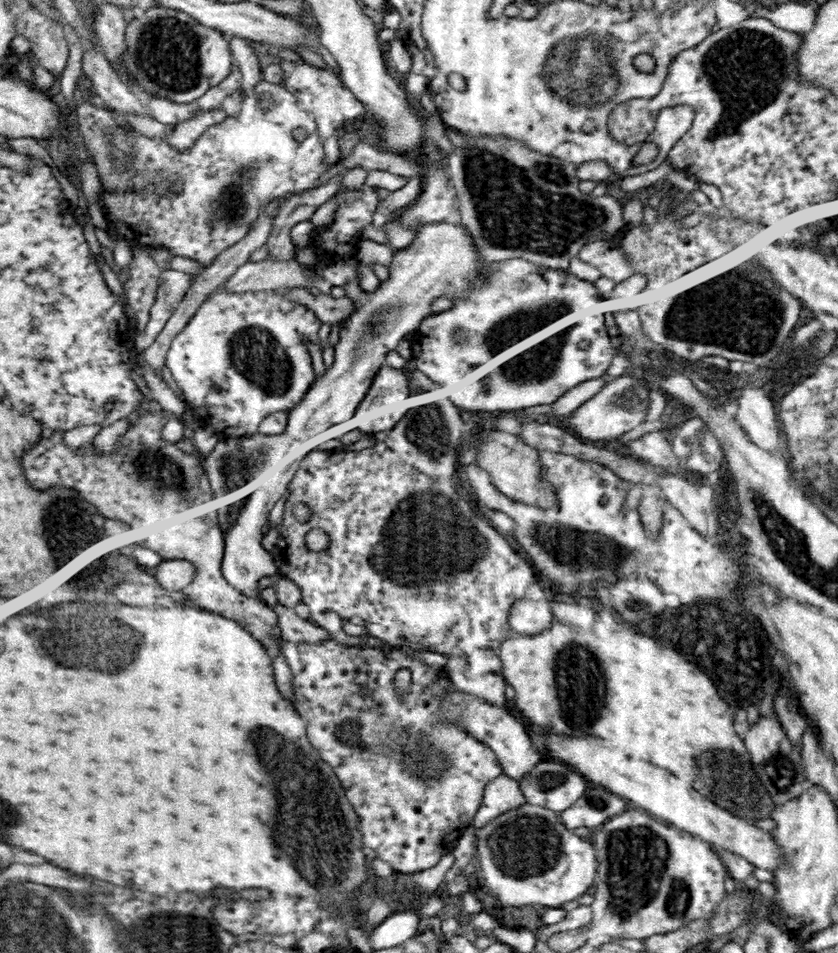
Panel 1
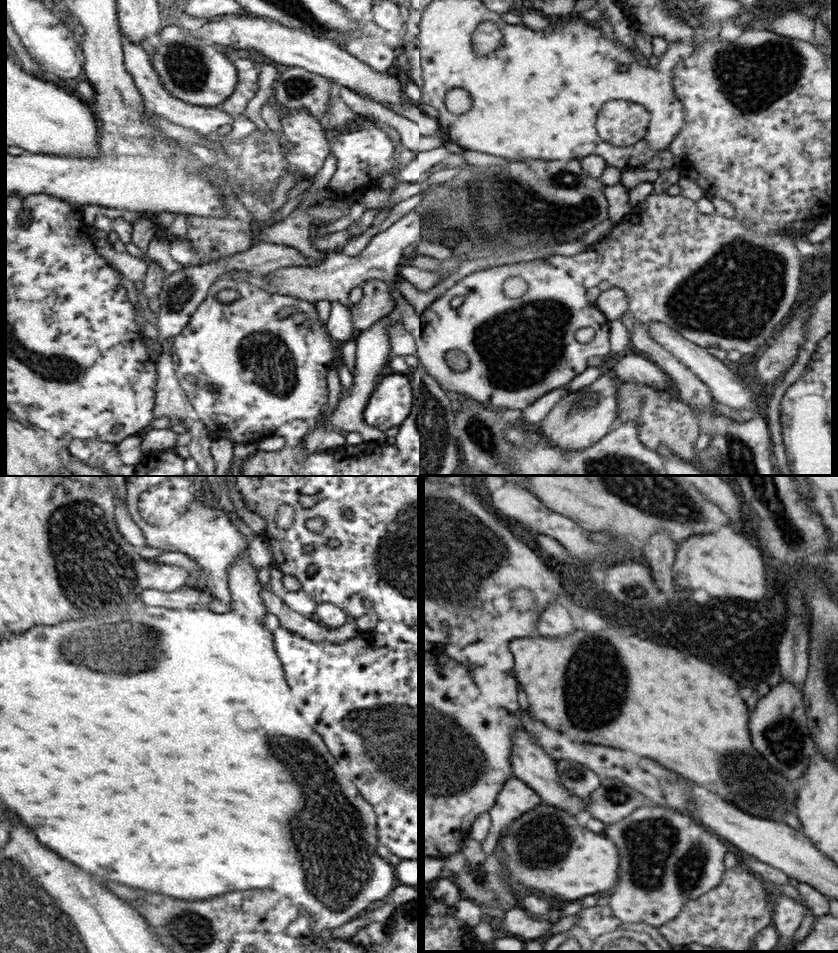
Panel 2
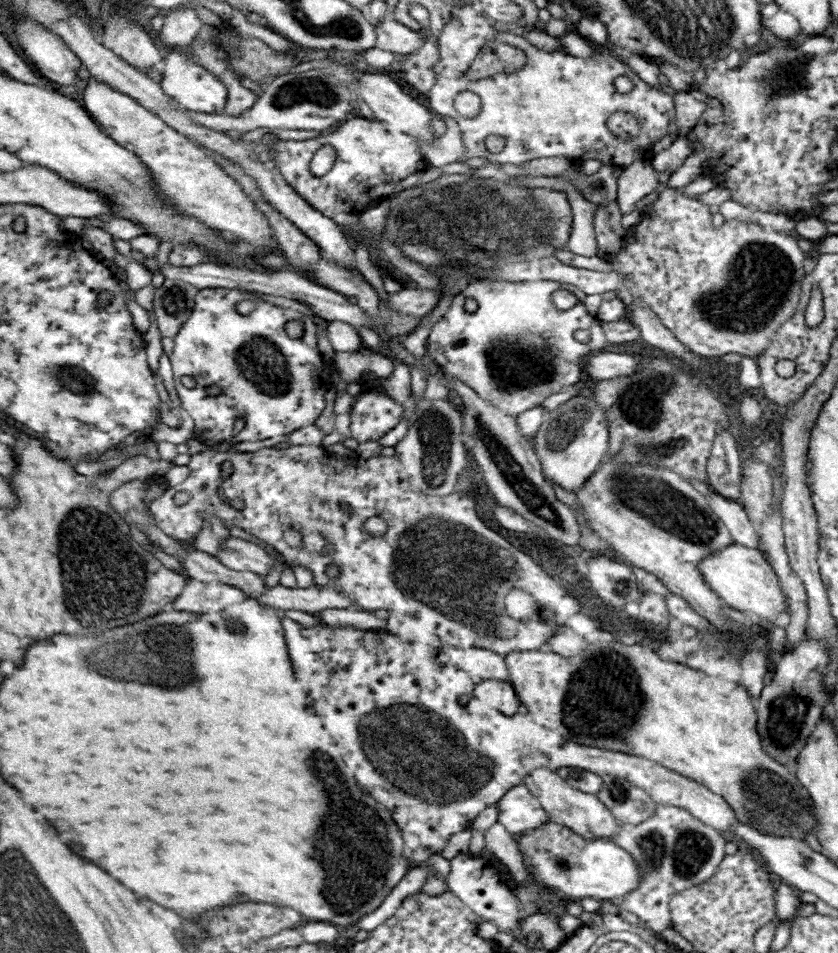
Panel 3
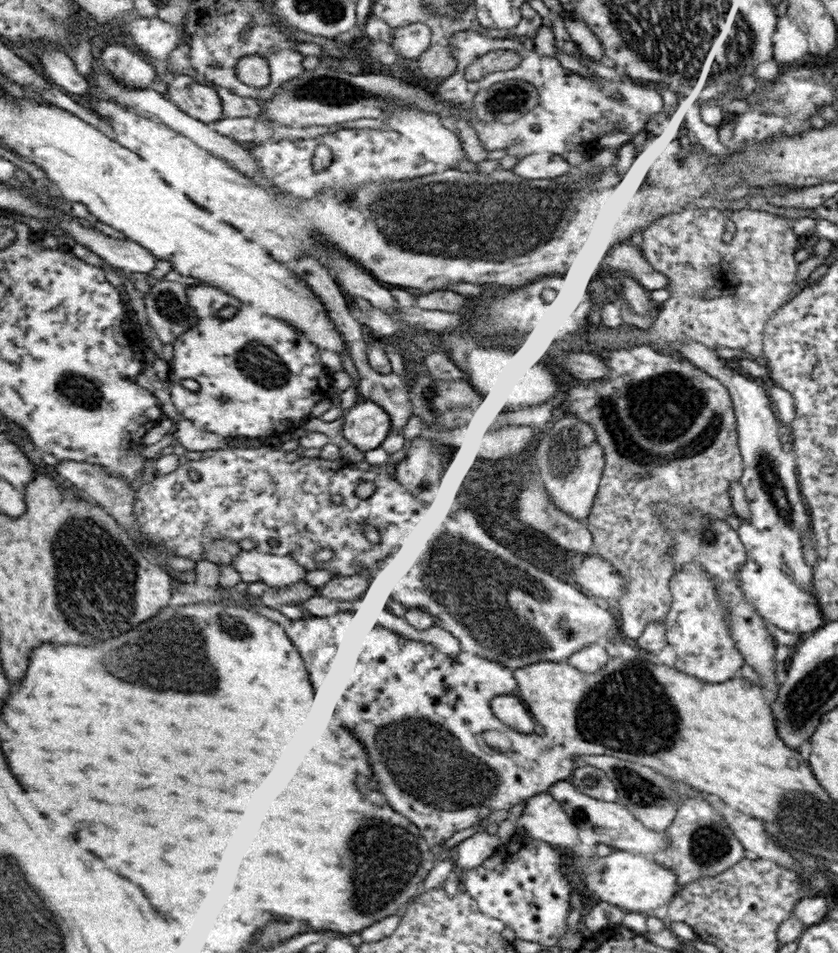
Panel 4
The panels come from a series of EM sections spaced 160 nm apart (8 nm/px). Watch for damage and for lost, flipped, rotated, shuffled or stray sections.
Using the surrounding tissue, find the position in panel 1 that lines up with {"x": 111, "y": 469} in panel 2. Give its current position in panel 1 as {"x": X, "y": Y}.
{"x": 101, "y": 465}

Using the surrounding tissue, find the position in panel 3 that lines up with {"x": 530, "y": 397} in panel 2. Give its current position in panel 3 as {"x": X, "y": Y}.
{"x": 537, "y": 400}

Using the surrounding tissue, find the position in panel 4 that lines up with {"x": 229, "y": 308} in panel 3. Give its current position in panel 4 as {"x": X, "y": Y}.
{"x": 222, "y": 304}

